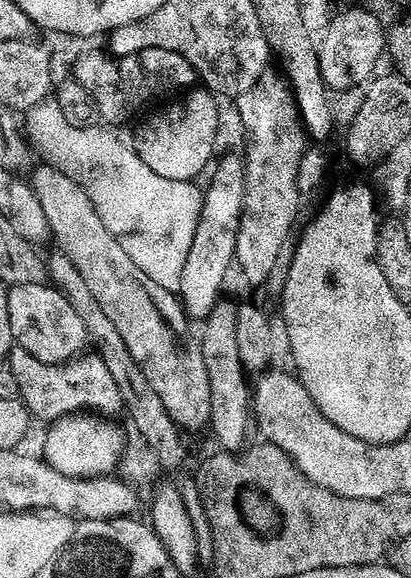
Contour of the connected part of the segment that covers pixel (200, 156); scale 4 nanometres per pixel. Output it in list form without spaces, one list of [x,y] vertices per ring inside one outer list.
[[[195,92],[180,96],[175,99],[180,101],[157,110],[152,117],[144,116],[144,121],[135,133],[133,148],[136,155],[141,159],[141,163],[145,163],[145,167],[149,167],[149,171],[161,175],[161,179],[194,182],[199,179],[195,177],[201,176],[203,172],[204,176],[216,160],[215,144],[219,141],[220,102],[210,92]]]

